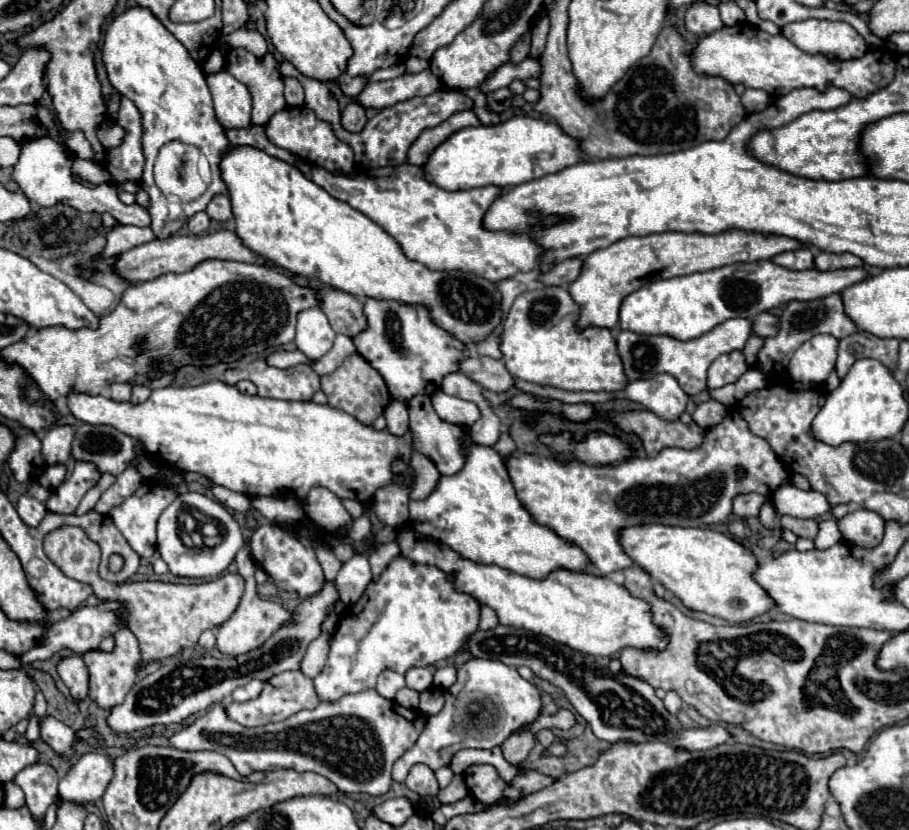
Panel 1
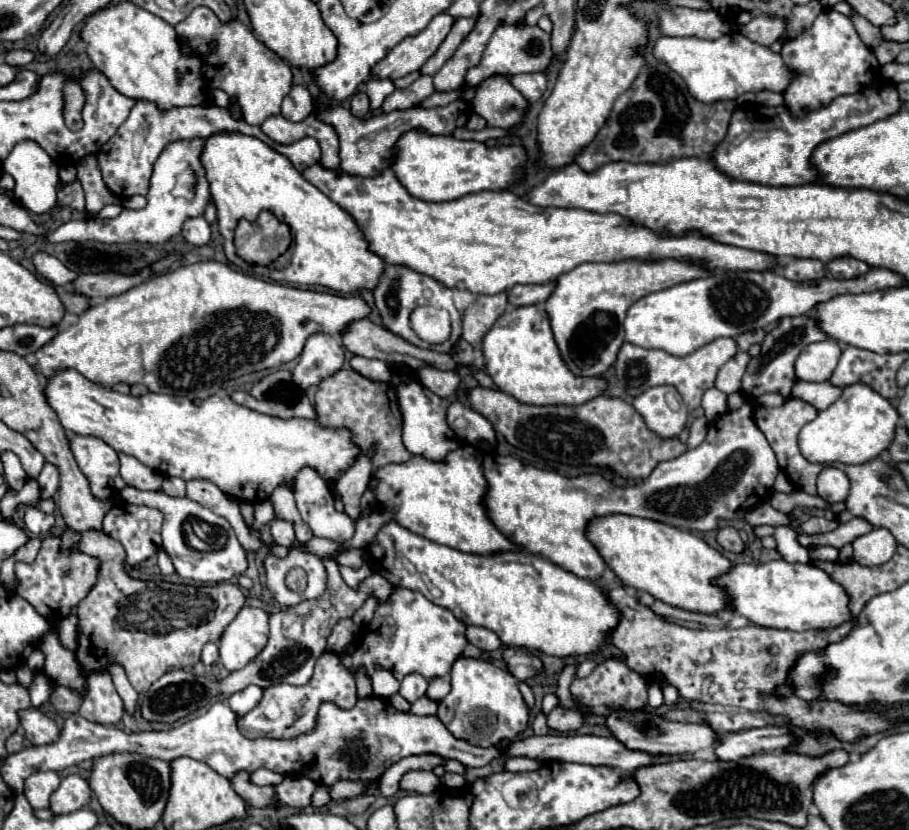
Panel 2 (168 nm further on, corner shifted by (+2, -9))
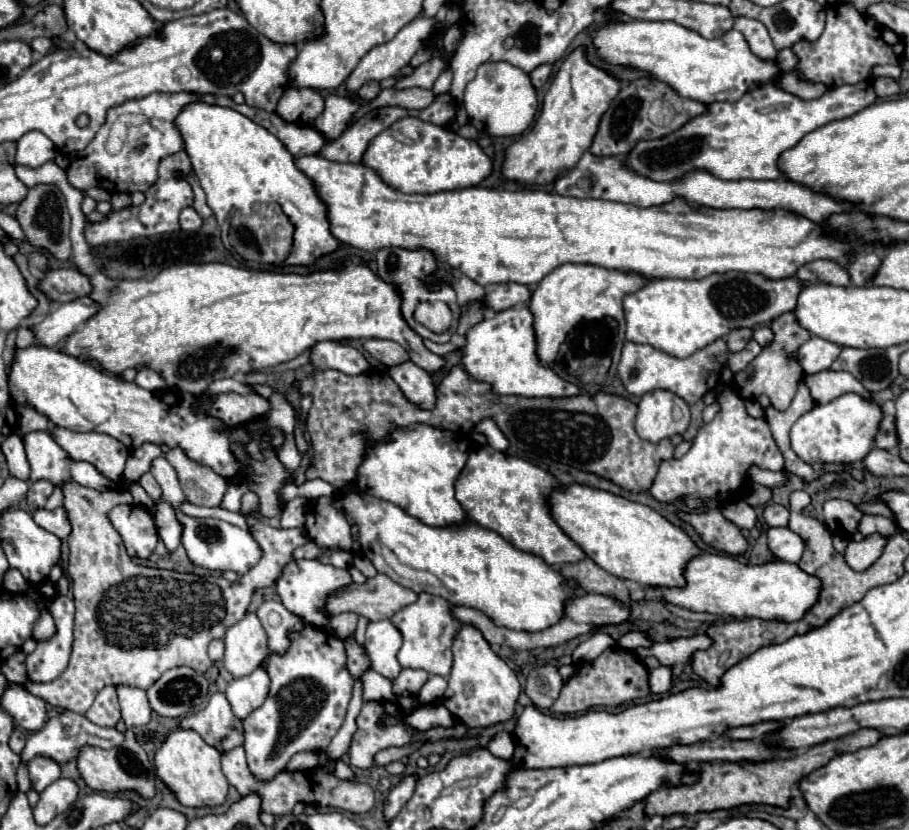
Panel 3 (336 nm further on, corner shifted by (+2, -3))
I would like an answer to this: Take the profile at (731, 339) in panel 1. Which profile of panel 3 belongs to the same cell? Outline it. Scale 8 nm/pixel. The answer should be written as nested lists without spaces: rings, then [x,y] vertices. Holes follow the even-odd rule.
[[[715,340],[713,344],[697,350],[689,358],[675,358],[669,356],[661,350],[655,350],[653,346],[647,344],[635,344],[635,342],[625,342],[623,346],[623,356],[619,362],[619,378],[625,386],[625,390],[633,396],[643,396],[647,392],[653,392],[655,388],[663,388],[669,392],[675,392],[681,396],[687,404],[693,404],[701,400],[707,392],[711,392],[719,382],[721,382],[721,370],[723,368],[711,368],[711,366],[723,366],[727,362],[727,344],[723,340]]]

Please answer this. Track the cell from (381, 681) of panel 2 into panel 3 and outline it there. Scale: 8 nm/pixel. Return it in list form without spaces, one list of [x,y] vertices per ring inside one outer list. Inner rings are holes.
[[[379,620],[367,626],[365,650],[369,652],[371,668],[389,680],[395,680],[395,676],[403,670],[397,660],[401,644],[401,632],[391,624],[391,620]]]

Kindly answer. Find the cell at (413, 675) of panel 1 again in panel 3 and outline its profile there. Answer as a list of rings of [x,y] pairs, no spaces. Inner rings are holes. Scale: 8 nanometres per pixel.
[[[407,668],[403,670],[395,680],[393,680],[393,692],[395,696],[417,696],[419,690],[423,688],[423,684],[427,682],[429,674],[425,670],[413,670]]]

